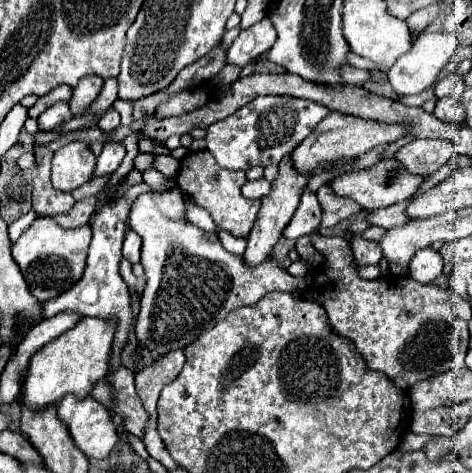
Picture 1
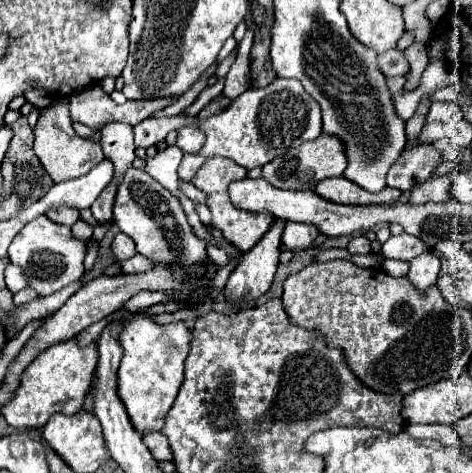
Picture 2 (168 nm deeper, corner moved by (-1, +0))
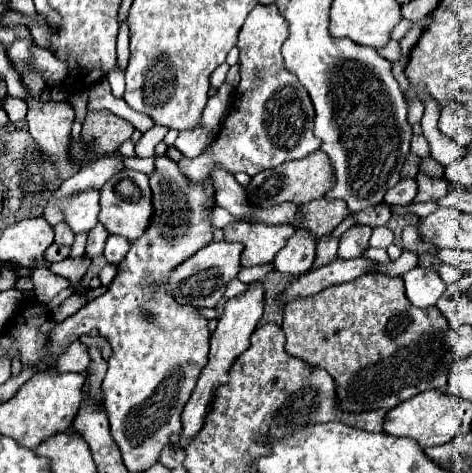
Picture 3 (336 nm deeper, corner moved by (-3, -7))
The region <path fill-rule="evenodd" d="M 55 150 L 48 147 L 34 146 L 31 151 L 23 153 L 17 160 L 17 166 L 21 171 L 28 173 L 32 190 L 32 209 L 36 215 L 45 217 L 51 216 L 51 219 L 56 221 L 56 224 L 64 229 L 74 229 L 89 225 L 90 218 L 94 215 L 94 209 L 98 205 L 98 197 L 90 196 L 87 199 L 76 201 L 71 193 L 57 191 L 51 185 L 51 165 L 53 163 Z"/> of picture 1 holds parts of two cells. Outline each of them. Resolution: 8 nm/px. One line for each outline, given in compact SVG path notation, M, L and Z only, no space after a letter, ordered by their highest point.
M34 146L17 160L21 171L28 173L32 190L32 209L36 215L45 217L66 213L76 200L71 193L57 191L51 185L51 165L55 150Z
M90 196L87 199L76 201L74 206L66 213L51 216L51 219L56 221L56 224L64 229L74 229L89 225L90 218L94 215L94 209L98 205L98 197Z

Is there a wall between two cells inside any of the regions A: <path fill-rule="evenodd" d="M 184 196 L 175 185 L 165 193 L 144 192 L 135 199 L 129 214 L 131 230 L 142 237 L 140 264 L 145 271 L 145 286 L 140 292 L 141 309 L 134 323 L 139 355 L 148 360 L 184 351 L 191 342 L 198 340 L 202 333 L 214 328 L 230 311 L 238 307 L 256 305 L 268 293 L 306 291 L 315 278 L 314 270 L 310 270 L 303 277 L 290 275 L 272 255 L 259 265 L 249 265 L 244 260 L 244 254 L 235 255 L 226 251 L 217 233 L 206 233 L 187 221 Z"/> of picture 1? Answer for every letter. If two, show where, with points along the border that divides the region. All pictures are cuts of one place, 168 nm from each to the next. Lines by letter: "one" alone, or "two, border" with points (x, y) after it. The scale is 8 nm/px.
A: one

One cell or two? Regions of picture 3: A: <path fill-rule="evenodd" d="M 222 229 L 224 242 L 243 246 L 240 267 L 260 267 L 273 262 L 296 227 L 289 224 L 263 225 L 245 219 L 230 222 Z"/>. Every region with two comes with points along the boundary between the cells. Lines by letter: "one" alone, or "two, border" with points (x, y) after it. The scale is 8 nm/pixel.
A: one

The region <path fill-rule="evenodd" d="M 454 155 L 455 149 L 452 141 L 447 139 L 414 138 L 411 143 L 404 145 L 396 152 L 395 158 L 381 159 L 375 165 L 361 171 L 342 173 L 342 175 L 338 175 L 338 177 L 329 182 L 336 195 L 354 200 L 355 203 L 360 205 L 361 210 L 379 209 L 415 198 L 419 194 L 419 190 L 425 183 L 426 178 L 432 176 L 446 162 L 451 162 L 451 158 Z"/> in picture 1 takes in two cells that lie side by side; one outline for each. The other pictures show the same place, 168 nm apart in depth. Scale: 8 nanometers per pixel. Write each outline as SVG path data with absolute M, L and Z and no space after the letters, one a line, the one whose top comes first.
M414 138L396 152L398 159L410 173L432 176L446 162L451 162L455 155L452 141L447 139Z
M387 158L381 159L367 169L352 171L352 173L342 173L342 175L338 175L338 177L329 182L336 195L354 200L355 203L360 205L361 210L373 210L415 198L426 178L423 175L410 173L398 159Z

